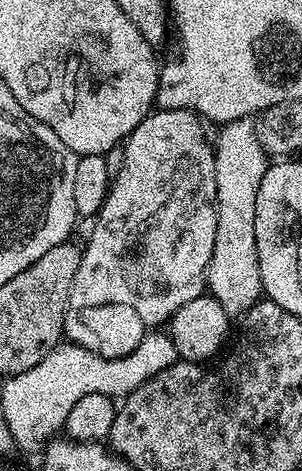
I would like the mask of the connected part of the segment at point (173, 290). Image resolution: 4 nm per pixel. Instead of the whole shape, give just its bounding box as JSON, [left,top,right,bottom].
[64,108,218,357]

